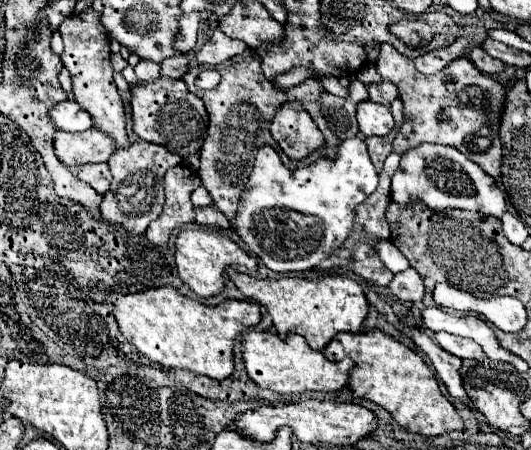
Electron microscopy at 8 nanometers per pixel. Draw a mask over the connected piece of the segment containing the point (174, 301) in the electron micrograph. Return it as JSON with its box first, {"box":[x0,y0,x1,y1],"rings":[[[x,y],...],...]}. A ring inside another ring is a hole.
{"box":[114,286,260,380],"rings":[[[160,286],[120,296],[114,306],[114,316],[124,338],[152,362],[224,380],[234,372],[234,340],[260,322],[260,308],[256,302],[246,300],[226,300],[208,306],[180,294],[172,286]]]}

